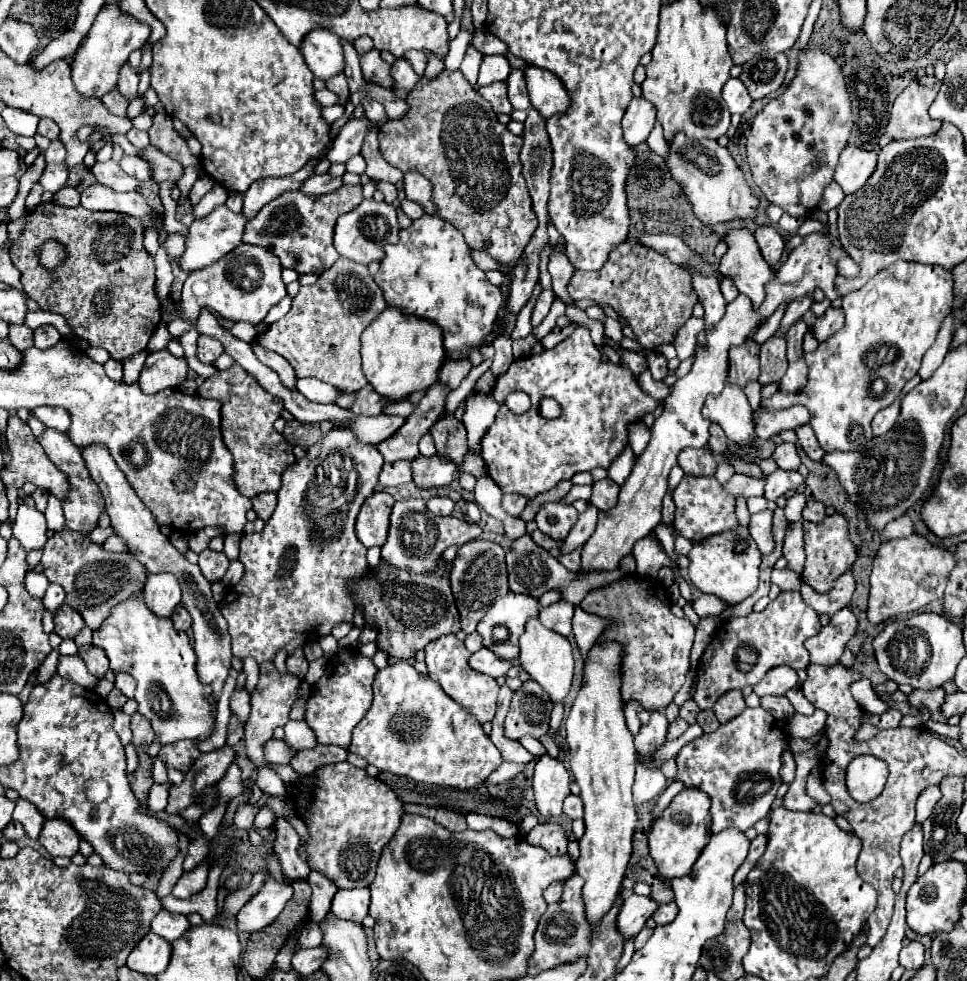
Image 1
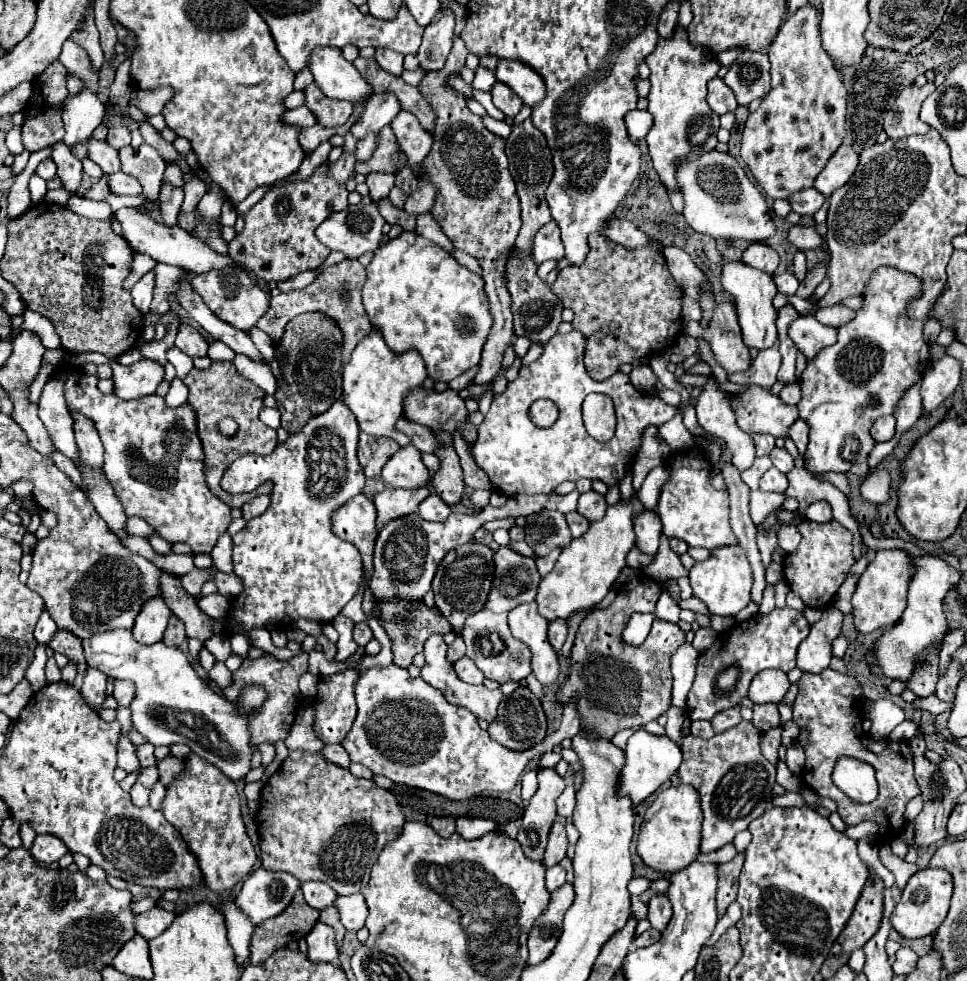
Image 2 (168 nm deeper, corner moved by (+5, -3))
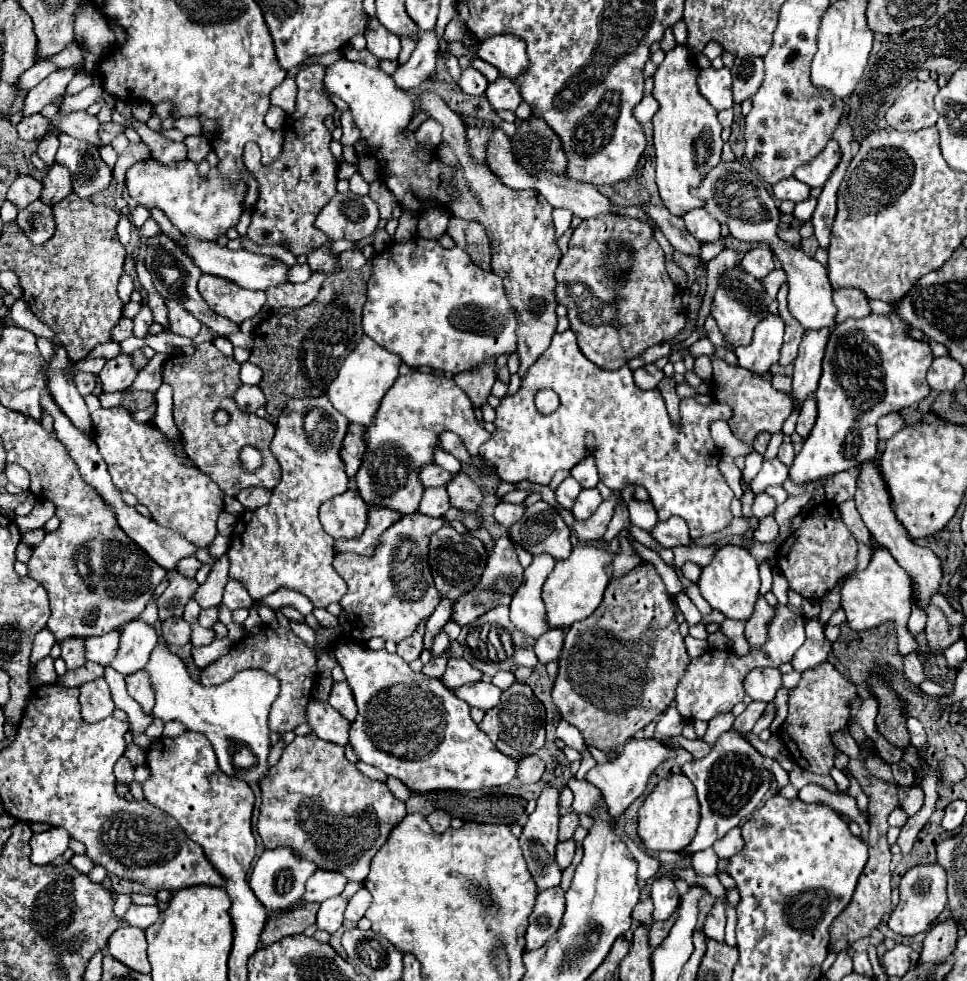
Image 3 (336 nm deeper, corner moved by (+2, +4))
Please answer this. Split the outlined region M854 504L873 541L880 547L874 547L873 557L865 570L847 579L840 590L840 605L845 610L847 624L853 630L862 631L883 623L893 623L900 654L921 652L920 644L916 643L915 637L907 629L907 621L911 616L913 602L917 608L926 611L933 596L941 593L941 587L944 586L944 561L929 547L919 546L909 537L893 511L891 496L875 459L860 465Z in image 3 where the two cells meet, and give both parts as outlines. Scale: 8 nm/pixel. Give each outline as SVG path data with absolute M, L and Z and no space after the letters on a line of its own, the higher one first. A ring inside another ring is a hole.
M875 459L860 465L854 504L871 533L873 541L877 542L880 547L888 548L897 564L900 564L901 568L909 574L912 587L914 587L914 604L917 608L926 611L929 603L932 603L933 596L939 595L941 587L944 586L944 561L929 547L919 546L909 537L906 528L893 511L891 496Z
M874 547L873 557L862 572L859 572L844 583L841 591L841 607L845 610L847 624L853 630L870 630L883 623L893 623L896 628L898 649L901 655L913 651L921 652L920 644L907 629L914 602L914 587L909 574L897 564L888 548Z

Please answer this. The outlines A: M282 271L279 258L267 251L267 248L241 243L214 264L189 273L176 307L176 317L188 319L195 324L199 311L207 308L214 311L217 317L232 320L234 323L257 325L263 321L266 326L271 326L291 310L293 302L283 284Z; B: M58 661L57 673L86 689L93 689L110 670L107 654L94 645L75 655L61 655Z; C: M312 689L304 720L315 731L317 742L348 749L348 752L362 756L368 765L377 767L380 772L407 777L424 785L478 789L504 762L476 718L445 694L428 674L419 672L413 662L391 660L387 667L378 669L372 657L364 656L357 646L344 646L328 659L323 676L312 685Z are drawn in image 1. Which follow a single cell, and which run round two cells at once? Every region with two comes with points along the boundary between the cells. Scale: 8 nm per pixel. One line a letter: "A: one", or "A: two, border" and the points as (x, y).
A: two, border (287, 295), (262, 318), (263, 320)
B: two, border (78, 654), (86, 667), (99, 679)
C: two, border (378, 669), (372, 682), (373, 695), (371, 705), (352, 729), (348, 748)

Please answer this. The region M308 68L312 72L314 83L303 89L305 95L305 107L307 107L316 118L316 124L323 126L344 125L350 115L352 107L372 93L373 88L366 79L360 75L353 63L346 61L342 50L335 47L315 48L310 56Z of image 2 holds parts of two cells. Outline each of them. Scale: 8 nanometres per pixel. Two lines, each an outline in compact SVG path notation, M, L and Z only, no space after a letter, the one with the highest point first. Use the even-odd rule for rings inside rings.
M315 48L308 68L316 85L328 99L348 101L354 106L373 94L370 83L366 82L352 62L346 61L341 49Z
M315 82L305 87L303 92L305 95L304 105L313 113L318 125L331 127L344 125L352 115L352 103L328 99Z

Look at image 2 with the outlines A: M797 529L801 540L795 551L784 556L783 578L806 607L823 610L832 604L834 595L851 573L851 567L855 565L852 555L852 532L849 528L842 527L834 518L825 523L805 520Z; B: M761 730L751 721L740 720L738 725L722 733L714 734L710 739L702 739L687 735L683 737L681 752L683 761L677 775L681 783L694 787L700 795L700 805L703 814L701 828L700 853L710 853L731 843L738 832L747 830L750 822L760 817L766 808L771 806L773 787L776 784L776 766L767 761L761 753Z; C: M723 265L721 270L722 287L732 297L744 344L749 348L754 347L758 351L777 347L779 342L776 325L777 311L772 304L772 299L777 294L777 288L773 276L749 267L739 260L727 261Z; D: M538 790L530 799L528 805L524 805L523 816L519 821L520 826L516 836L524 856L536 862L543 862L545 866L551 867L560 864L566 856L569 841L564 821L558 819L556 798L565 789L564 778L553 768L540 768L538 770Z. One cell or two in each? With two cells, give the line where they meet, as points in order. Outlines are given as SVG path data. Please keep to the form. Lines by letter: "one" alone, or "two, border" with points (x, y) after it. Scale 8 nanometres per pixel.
A: one
B: one
C: one
D: two, border (557, 818), (549, 829), (543, 861)

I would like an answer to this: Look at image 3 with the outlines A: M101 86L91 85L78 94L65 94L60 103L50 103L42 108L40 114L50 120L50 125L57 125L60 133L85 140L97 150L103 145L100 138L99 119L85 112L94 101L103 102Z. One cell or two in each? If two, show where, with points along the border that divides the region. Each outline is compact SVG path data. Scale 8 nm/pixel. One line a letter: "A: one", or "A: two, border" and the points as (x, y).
A: two, border (57, 104), (58, 112), (61, 115), (69, 115), (74, 111), (84, 111)

